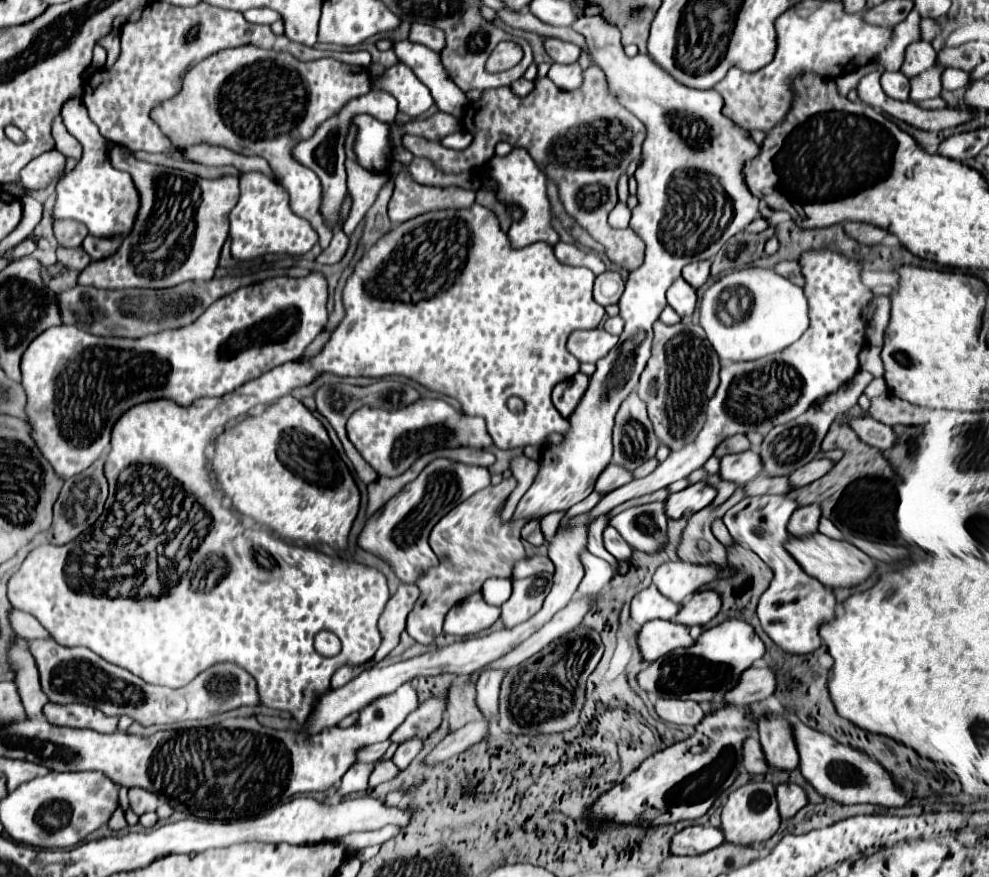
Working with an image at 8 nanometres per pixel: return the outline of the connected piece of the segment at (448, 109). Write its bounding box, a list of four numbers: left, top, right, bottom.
[393,40,468,118]

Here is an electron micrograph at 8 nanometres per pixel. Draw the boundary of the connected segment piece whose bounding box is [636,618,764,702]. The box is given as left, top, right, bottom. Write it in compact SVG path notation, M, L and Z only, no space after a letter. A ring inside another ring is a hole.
M724 620L722 624L704 630L696 642L688 648L670 650L666 656L648 664L648 668L640 670L636 680L642 690L648 692L650 700L660 696L664 698L680 698L694 702L724 702L724 694L728 688L736 686L740 674L752 666L754 660L762 658L764 644L756 636L754 628L744 620Z

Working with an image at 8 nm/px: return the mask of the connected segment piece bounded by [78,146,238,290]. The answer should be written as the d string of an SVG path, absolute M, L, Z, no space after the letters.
M122 146L110 150L112 166L132 176L140 192L140 208L122 246L108 258L90 262L80 274L80 286L96 288L170 288L188 280L210 280L220 250L228 238L228 214L238 202L238 178L204 180L190 172L136 160Z

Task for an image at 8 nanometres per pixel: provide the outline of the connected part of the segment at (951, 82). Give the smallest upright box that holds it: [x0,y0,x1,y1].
[942,68,970,90]

